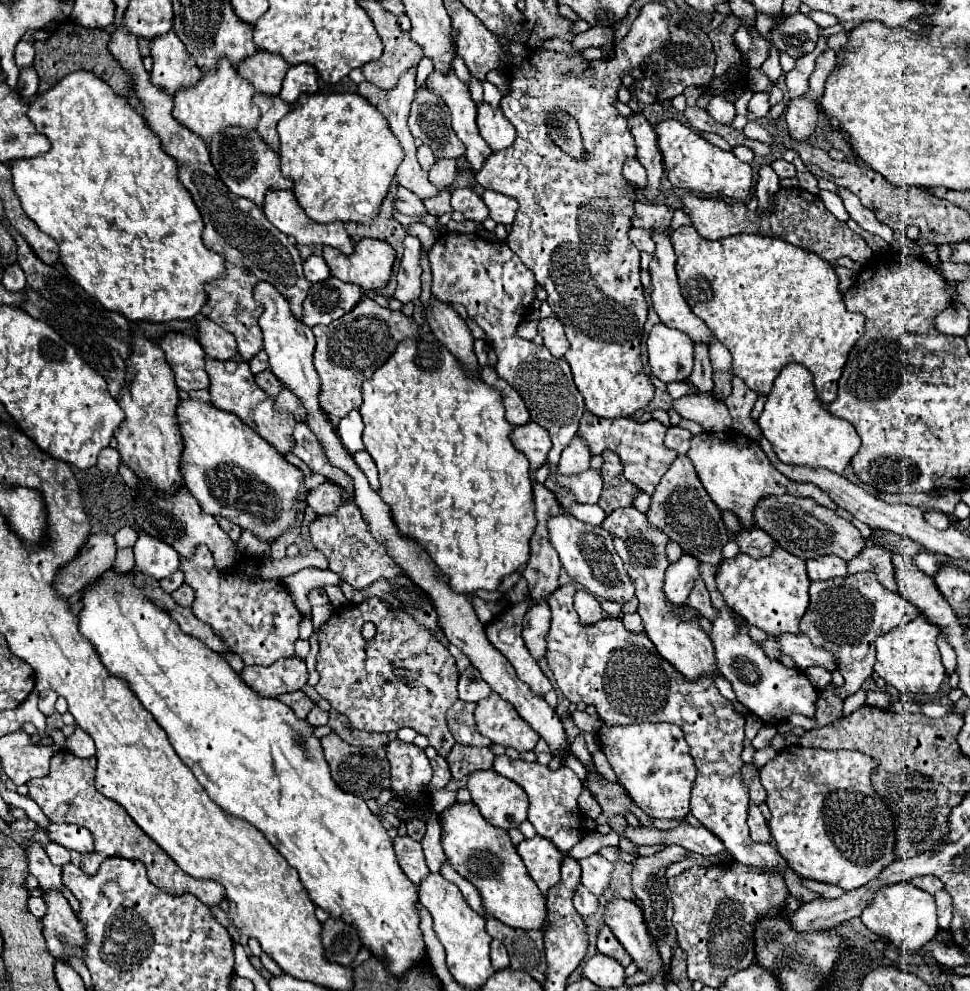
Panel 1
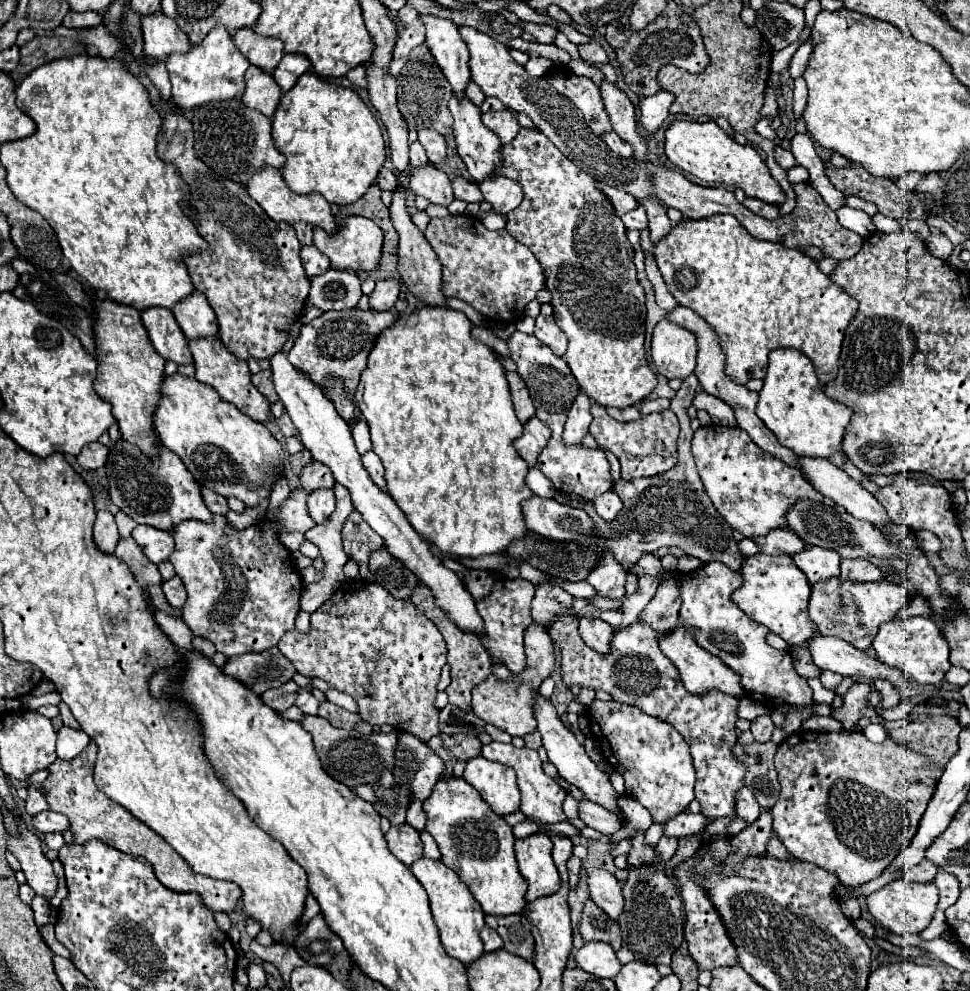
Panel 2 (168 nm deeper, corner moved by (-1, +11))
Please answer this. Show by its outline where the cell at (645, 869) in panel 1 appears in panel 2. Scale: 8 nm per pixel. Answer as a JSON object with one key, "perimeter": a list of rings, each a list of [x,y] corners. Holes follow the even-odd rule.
{"perimeter":[[[662,836],[656,844],[658,862],[656,864],[640,864],[630,870],[628,880],[624,882],[624,916],[618,920],[624,936],[624,944],[632,950],[634,958],[646,964],[670,964],[670,958],[674,950],[682,944],[684,932],[682,932],[682,900],[678,896],[678,890],[670,882],[666,874],[666,862],[674,856],[678,848],[678,838]]]}

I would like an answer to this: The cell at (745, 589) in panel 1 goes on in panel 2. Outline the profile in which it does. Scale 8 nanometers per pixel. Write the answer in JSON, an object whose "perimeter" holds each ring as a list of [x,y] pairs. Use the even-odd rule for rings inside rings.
{"perimeter":[[[754,554],[744,556],[742,568],[742,586],[732,592],[732,600],[758,624],[764,624],[770,632],[782,636],[790,646],[804,644],[814,636],[816,628],[808,618],[808,598],[810,598],[810,582],[804,572],[794,564],[792,556],[766,556]]]}

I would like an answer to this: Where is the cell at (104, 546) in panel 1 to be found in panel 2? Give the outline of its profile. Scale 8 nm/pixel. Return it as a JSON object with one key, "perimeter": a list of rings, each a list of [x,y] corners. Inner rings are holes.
{"perimeter":[[[100,510],[96,516],[96,522],[94,522],[94,544],[96,544],[96,548],[100,552],[114,554],[118,540],[120,540],[120,536],[118,536],[114,516],[110,512]]]}

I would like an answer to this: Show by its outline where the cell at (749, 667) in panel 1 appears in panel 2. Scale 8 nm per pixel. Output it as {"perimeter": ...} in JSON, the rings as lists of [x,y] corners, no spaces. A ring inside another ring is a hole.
{"perimeter":[[[710,562],[700,566],[694,572],[680,576],[682,586],[682,608],[680,608],[680,624],[684,626],[696,626],[698,632],[698,644],[708,650],[710,654],[716,654],[728,668],[734,668],[734,672],[740,676],[740,684],[746,690],[748,696],[754,696],[758,702],[766,706],[784,706],[784,704],[796,704],[796,706],[810,706],[814,704],[812,688],[808,686],[808,680],[800,676],[794,670],[790,652],[776,650],[766,644],[768,630],[750,620],[730,598],[734,588],[742,582],[742,576],[738,572],[726,568],[726,564]]]}

